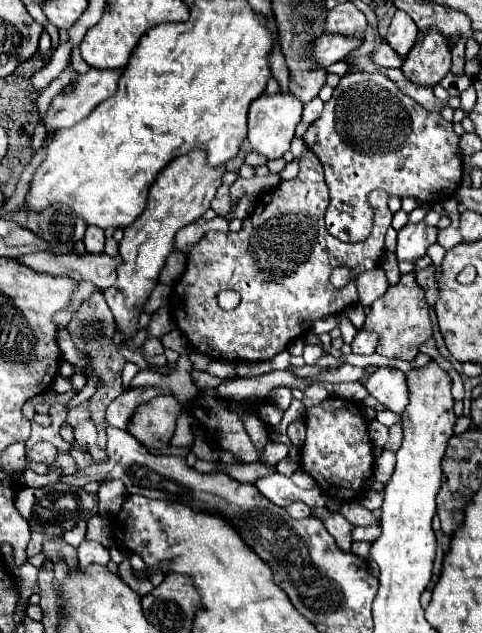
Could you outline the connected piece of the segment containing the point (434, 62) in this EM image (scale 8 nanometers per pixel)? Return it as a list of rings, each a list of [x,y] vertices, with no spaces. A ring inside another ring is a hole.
[[[432,26],[406,54],[402,72],[422,86],[436,86],[450,72],[450,44],[436,26]]]

